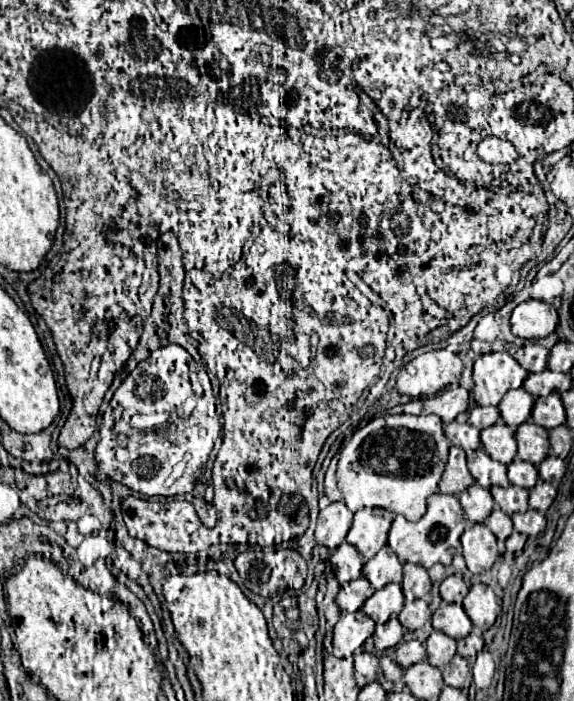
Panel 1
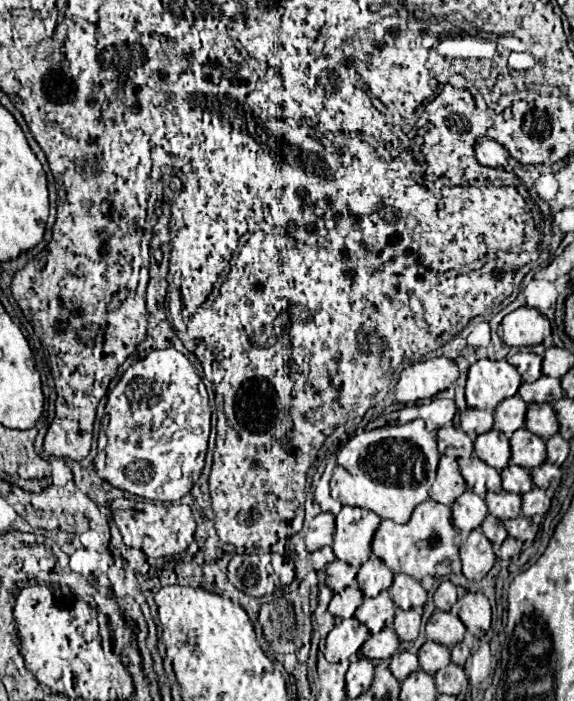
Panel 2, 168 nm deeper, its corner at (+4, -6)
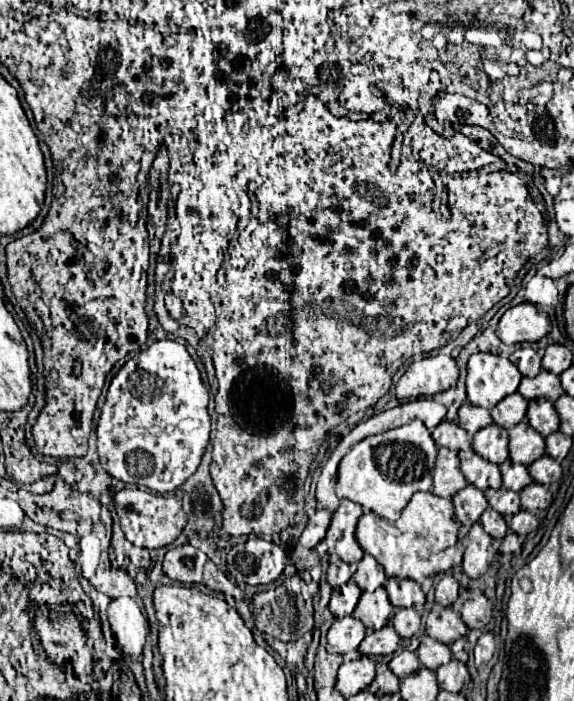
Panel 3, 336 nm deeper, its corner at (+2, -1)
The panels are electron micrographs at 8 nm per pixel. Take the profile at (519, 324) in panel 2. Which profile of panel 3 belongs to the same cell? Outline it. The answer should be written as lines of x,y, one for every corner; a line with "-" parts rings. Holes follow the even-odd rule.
522,302
514,308
508,308
498,322
498,338
504,344
538,342
548,332
550,332
548,314
538,310
530,302

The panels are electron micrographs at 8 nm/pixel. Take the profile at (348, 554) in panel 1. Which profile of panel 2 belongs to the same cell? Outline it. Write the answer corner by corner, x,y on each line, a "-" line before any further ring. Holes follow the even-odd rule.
338,559
328,565
326,573
328,573
326,585
328,585
332,591
336,591
336,593
342,591
344,587
348,587
348,585
354,581
354,577
356,577
356,569
350,567
350,565
344,563
344,561
338,561

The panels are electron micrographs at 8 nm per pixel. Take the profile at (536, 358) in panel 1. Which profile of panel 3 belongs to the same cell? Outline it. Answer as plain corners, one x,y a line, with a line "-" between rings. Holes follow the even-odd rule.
522,346
516,352
512,352
510,360
516,364
516,368
520,370
520,374
528,376
528,378
534,378
542,370
542,366
540,366
540,360
542,360
540,354
534,348
530,348
530,346

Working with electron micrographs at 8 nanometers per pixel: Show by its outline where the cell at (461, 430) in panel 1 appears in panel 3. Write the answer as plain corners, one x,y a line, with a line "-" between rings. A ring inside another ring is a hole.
440,422
434,432
432,438
436,442
436,446
444,446
452,452
460,452
460,450
470,450
472,440
466,434
464,428
460,428
456,422

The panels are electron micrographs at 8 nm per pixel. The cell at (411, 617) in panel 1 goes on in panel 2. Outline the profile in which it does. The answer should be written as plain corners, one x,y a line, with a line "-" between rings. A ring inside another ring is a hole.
396,611
394,629
402,641
414,641
420,631
420,611

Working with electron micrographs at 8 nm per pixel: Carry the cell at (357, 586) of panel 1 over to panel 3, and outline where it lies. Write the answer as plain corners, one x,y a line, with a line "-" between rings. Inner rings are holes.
354,580
346,582
346,586
334,588
334,590
332,590
332,598
330,598
330,612
332,612
336,618
350,616
352,610
356,608
356,604
358,604
360,594
362,594
362,590
356,586

